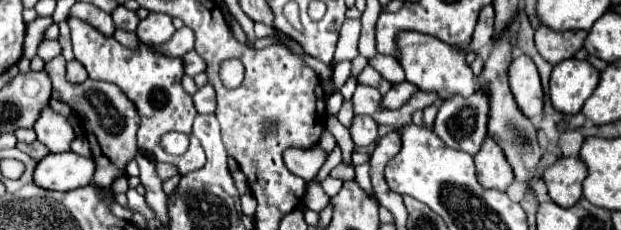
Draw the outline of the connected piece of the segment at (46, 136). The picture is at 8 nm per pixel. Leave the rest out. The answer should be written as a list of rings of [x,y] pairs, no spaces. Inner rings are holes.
[[[47,106],[35,122],[35,132],[37,140],[45,144],[51,152],[69,152],[71,142],[75,140],[75,132],[69,122],[61,114],[51,112]]]

